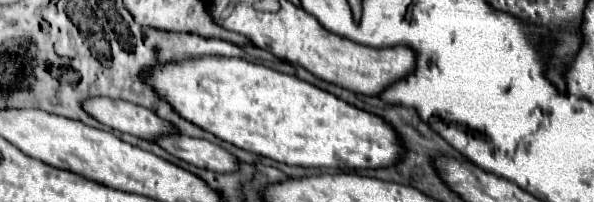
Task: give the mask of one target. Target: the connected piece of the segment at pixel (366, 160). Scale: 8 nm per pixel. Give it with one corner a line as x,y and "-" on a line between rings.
185,58
183,62
157,64
149,68
143,78
145,84
153,86
155,94
169,102
181,118
203,128
205,132
211,132
223,142
275,162
307,168
381,168
397,162
397,156
401,154
397,134
375,114
367,114
365,110
359,110
329,92
299,80
297,76
281,74
243,58

